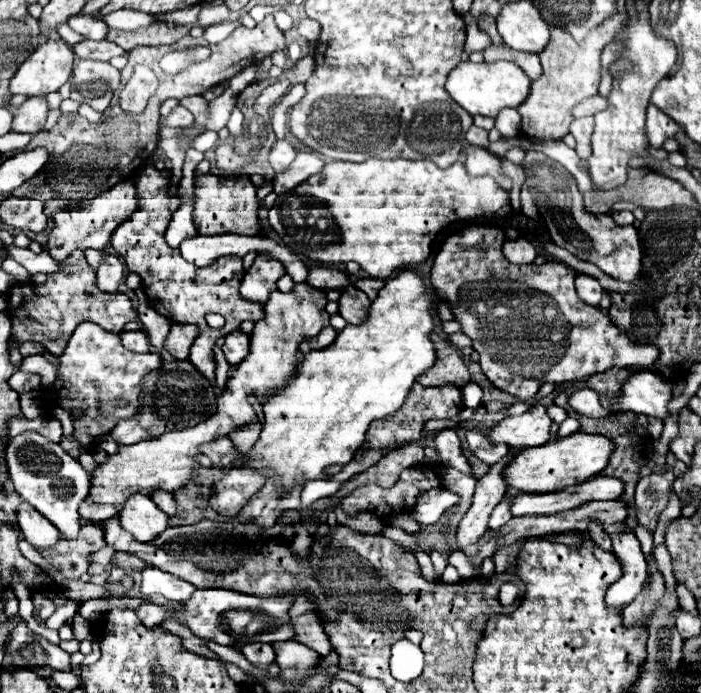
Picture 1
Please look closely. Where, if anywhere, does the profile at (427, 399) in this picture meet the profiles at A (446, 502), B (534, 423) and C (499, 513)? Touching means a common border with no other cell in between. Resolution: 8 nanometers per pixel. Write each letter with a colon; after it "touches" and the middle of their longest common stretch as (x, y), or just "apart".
A: apart
B: apart
C: apart

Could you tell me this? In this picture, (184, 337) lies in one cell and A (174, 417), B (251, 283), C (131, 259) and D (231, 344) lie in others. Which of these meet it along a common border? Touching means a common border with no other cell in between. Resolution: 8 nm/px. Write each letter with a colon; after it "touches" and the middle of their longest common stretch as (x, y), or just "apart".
A: touches (176, 357)
B: apart
C: touches (194, 340)
D: apart

